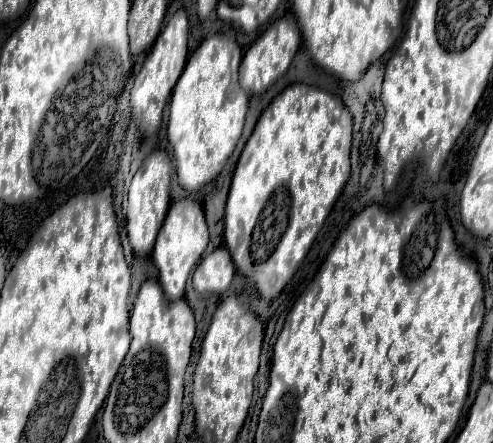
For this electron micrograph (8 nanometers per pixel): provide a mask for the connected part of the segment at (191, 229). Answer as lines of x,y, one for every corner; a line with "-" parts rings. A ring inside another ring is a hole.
191,199
175,201
169,207
167,219
157,235
155,249
151,255
155,267
159,269
159,283
167,295
167,301
175,301
185,295
185,283
187,283
191,271
197,267
203,251
207,249
207,243
209,243
209,231
207,231
207,223
205,223
203,205
197,201
191,201

